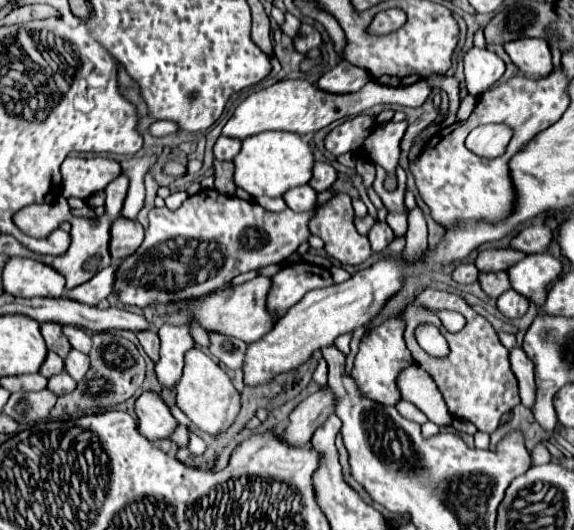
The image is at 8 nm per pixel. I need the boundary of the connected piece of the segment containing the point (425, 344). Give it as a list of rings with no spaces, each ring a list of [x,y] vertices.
[[[431,325],[419,327],[417,341],[419,341],[421,349],[423,349],[427,355],[435,357],[435,359],[441,359],[443,355],[447,357],[447,353],[449,353],[449,345],[447,345],[445,337],[437,331],[437,327],[431,327]]]

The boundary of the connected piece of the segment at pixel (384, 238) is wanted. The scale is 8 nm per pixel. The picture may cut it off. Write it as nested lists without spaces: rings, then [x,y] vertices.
[[[377,221],[367,235],[373,251],[383,251],[393,241],[393,231],[385,221]]]

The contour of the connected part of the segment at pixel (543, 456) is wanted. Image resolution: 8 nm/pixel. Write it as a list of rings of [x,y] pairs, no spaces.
[[[539,443],[539,445],[533,449],[533,453],[531,453],[531,463],[533,463],[533,465],[547,463],[549,459],[551,459],[551,455],[549,455],[549,451],[545,449],[545,443]]]

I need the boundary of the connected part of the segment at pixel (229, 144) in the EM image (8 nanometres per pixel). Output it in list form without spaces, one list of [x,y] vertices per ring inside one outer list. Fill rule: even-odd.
[[[221,135],[213,147],[213,153],[215,153],[215,159],[219,161],[231,161],[235,157],[235,153],[239,151],[241,147],[241,141],[239,139],[233,139],[233,137],[225,137]]]

